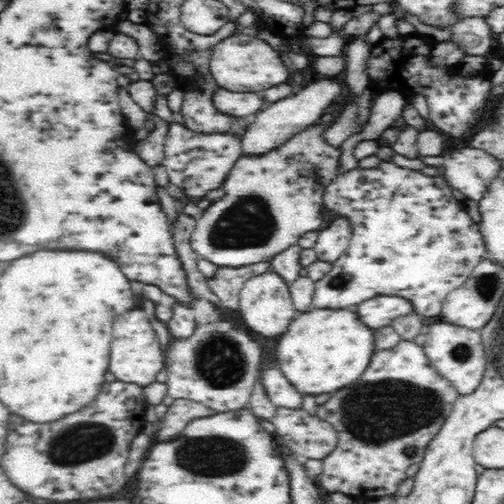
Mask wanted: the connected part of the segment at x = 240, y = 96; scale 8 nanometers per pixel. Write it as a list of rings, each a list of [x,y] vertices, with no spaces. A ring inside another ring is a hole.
[[[220,87],[215,95],[215,105],[220,110],[240,117],[256,114],[258,110],[264,108],[264,104],[266,104],[264,98],[254,92],[252,94],[250,92],[232,92]]]

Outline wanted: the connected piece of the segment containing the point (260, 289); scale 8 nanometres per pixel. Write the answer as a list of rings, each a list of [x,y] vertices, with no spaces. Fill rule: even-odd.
[[[271,266],[261,271],[260,274],[253,275],[252,278],[248,279],[248,282],[244,283],[239,299],[238,311],[242,320],[244,320],[244,324],[251,331],[266,337],[281,335],[294,320],[294,313],[297,311],[289,289],[289,283]]]

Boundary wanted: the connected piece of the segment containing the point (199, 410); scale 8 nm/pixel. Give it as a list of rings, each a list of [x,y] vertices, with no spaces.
[[[174,399],[172,404],[167,406],[164,416],[160,418],[160,428],[158,434],[156,434],[156,440],[158,442],[168,441],[168,438],[179,435],[190,420],[204,418],[205,415],[214,413],[213,410],[200,404],[200,402]]]

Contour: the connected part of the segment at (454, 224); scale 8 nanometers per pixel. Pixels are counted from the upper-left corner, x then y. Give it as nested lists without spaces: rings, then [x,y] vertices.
[[[390,161],[382,162],[379,169],[356,169],[352,172],[337,176],[325,188],[323,194],[324,210],[332,210],[332,212],[338,212],[341,216],[347,216],[353,226],[353,235],[347,249],[340,255],[338,260],[333,262],[331,271],[324,278],[315,282],[314,294],[312,294],[312,302],[310,302],[310,311],[352,310],[359,303],[364,302],[364,300],[367,300],[368,298],[386,295],[405,298],[405,301],[414,308],[416,314],[422,314],[422,316],[428,316],[428,318],[440,316],[448,294],[470,279],[473,270],[482,261],[489,260],[488,253],[485,252],[484,245],[481,244],[480,233],[478,233],[477,226],[464,210],[462,203],[462,198],[450,188],[443,174],[429,177],[420,171],[399,168]]]

